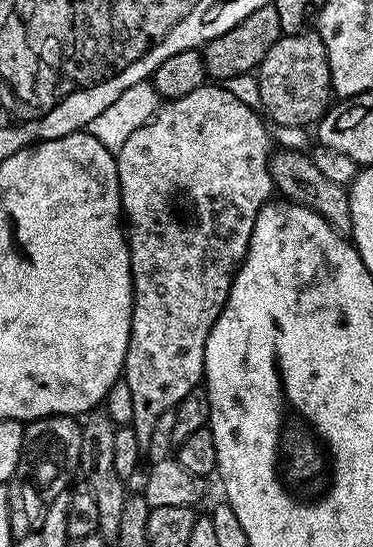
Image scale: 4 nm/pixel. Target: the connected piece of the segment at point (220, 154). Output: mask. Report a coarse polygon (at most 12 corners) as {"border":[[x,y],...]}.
{"border":[[227,85],[115,151],[142,448],[203,383],[274,194]]}

